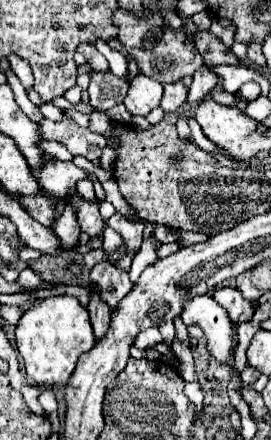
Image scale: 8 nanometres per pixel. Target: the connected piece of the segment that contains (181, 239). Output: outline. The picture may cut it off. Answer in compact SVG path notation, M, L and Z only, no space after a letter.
M177 230L178 243L180 246L190 246L196 243L206 242L208 236L203 233L195 233L189 231Z

